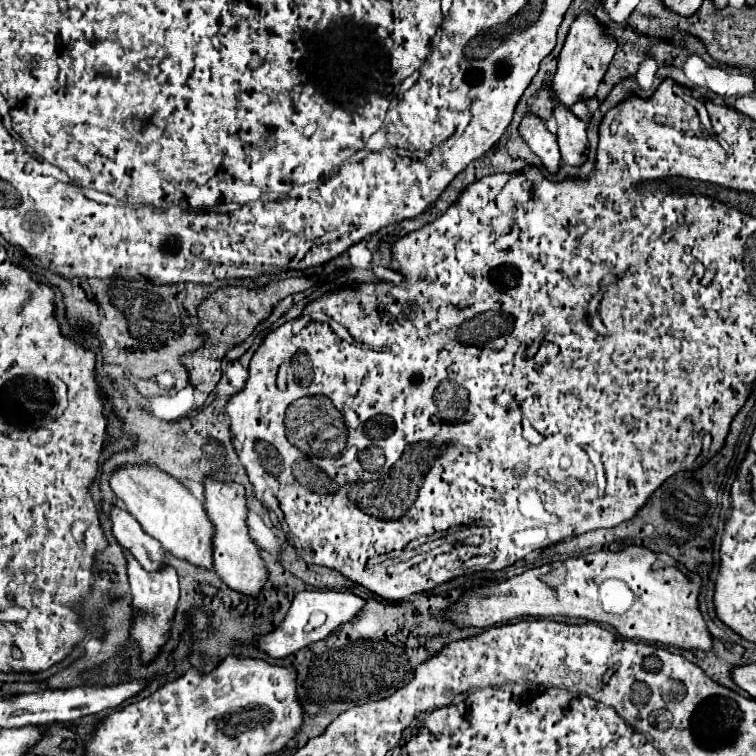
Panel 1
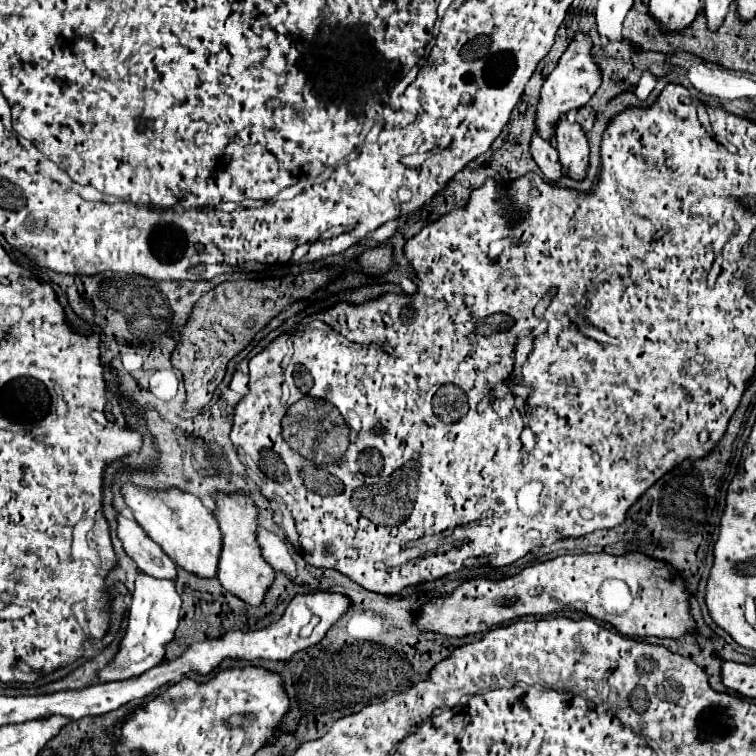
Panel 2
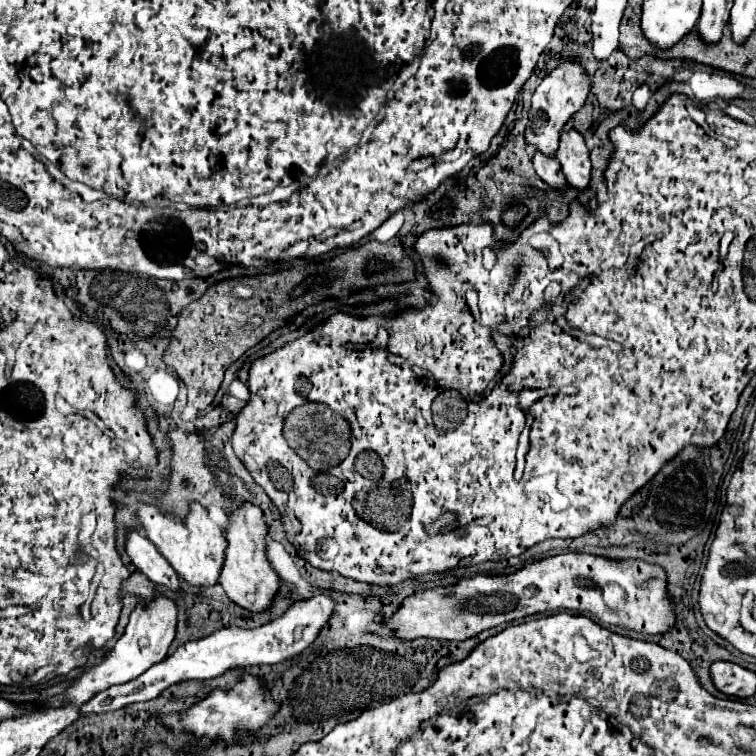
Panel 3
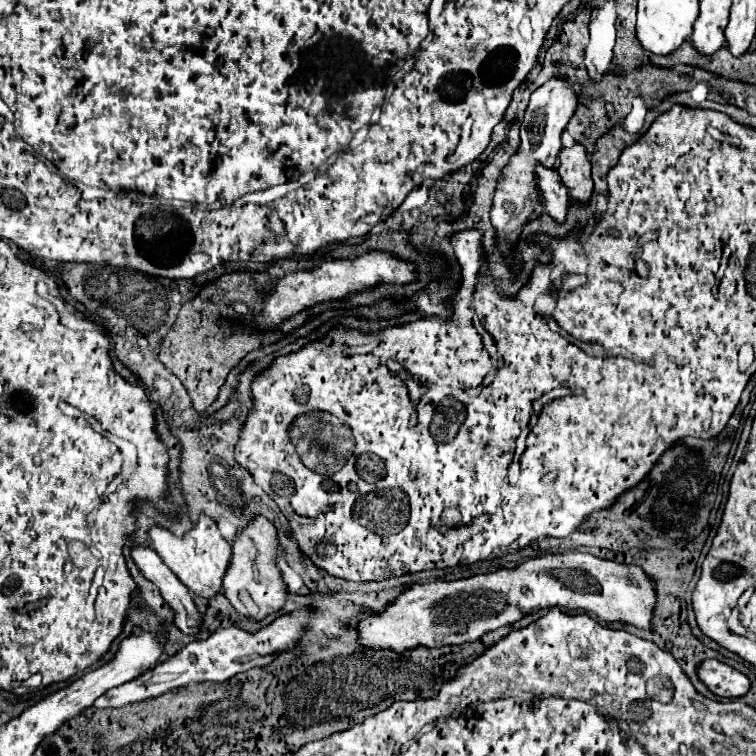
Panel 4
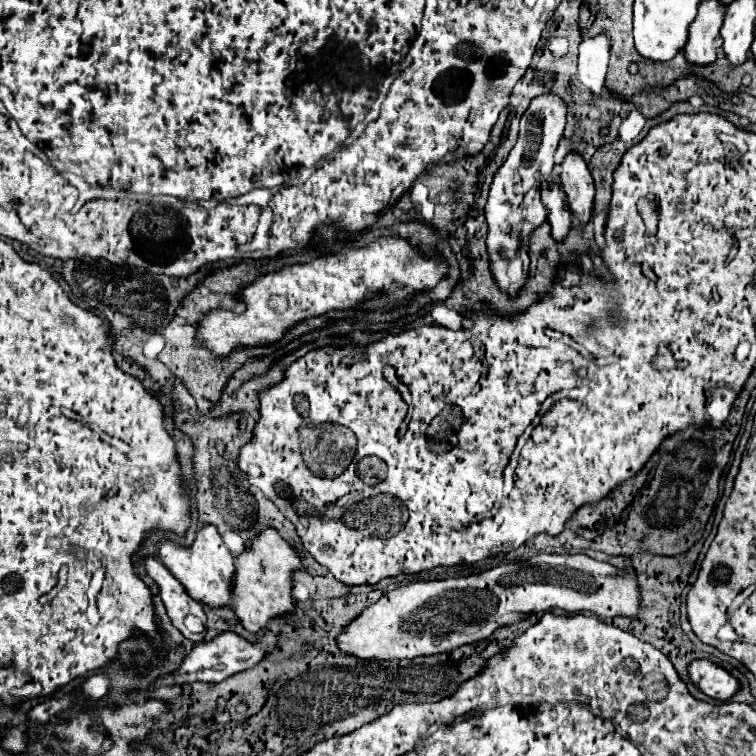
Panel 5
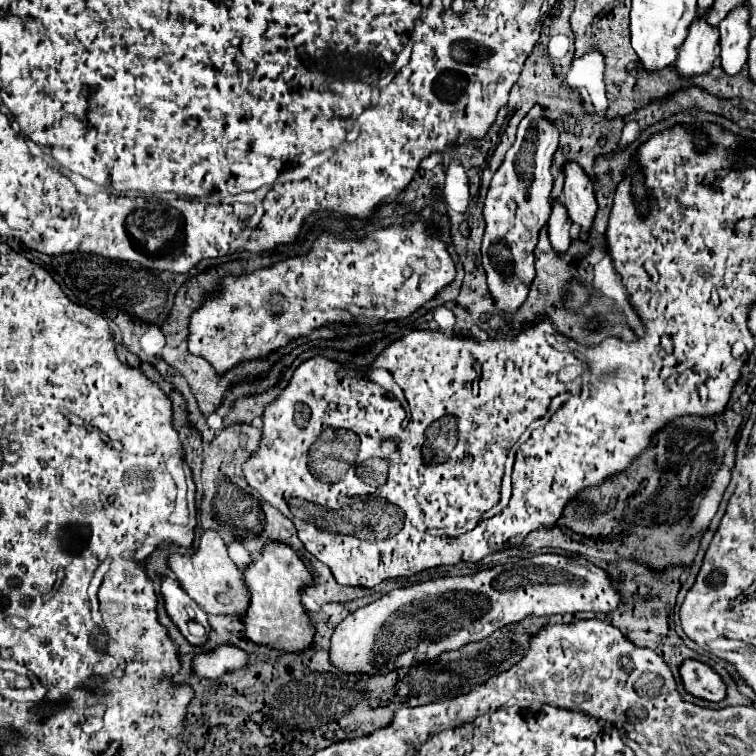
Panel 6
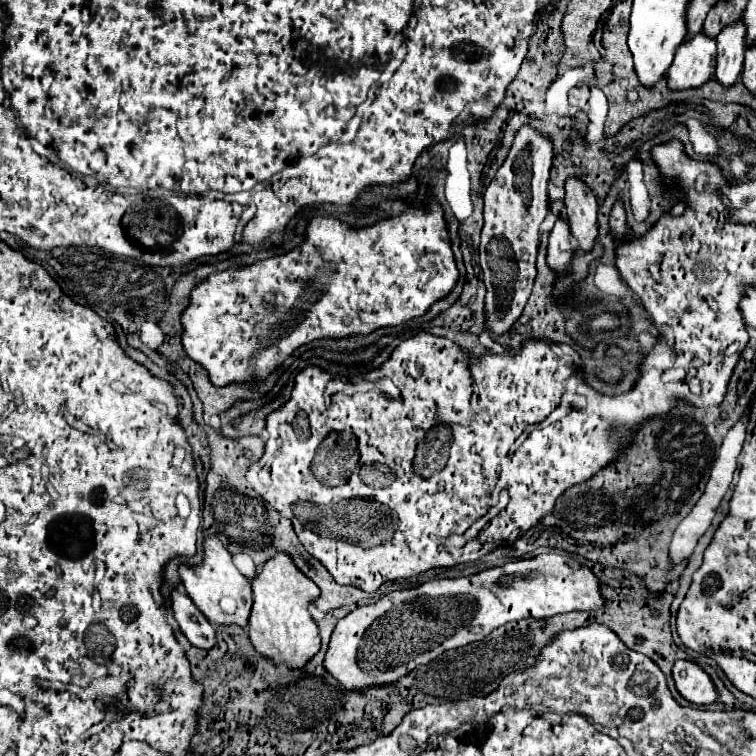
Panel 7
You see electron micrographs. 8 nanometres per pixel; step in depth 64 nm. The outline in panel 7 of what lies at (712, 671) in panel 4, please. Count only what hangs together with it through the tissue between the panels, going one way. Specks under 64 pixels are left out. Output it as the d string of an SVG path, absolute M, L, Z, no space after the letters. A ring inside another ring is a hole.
M676 660L672 666L672 678L680 696L684 696L692 704L704 706L712 704L718 698L710 676L694 662Z

